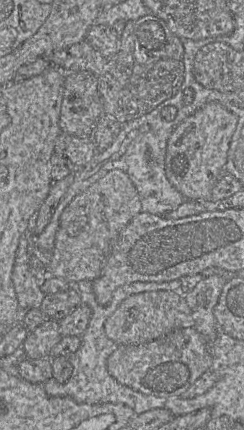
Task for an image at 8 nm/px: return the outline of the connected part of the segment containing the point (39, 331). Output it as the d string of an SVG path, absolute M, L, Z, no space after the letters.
M47 319L28 335L23 343L27 358L47 358L61 340L59 321Z

